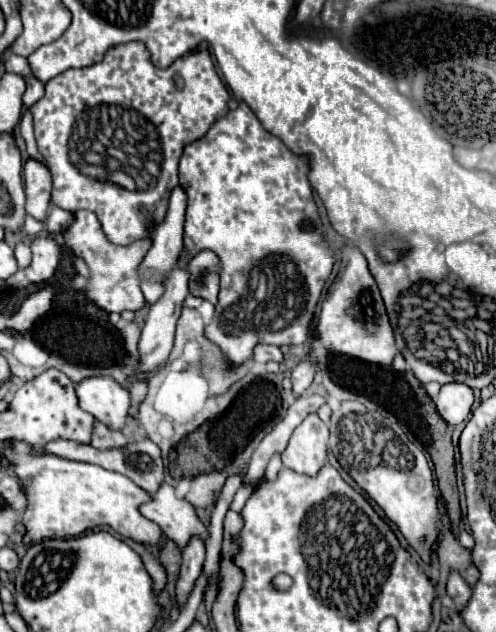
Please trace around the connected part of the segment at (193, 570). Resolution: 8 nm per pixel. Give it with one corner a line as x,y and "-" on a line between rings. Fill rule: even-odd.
192,537
186,547
182,549
182,567
180,567
180,581
176,585
176,597
180,601
180,605
184,605
184,601
188,599
194,581
198,579
198,575
202,573
202,565
204,565
204,557
206,557
206,549
204,549
204,541
200,537

